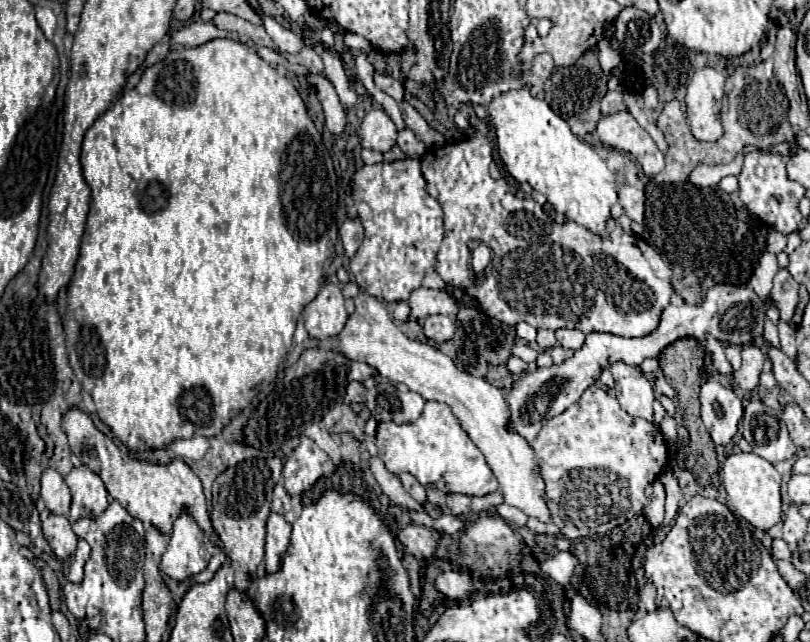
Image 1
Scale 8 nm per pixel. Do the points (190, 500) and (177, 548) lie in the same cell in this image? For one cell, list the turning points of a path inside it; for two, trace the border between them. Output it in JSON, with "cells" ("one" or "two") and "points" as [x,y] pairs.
{"cells":"two","points":[[169,536],[172,534],[174,521],[179,519],[182,513],[186,512],[194,518],[198,527],[205,533],[207,543]]}

